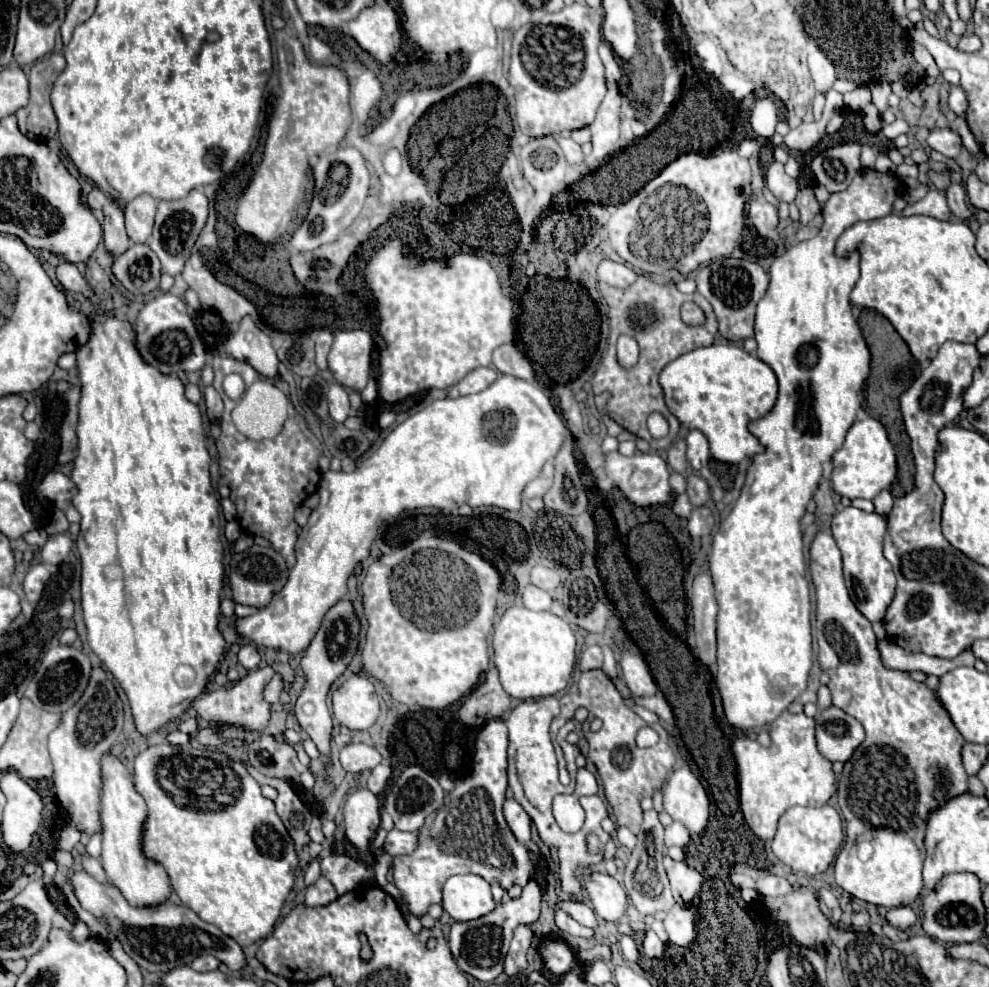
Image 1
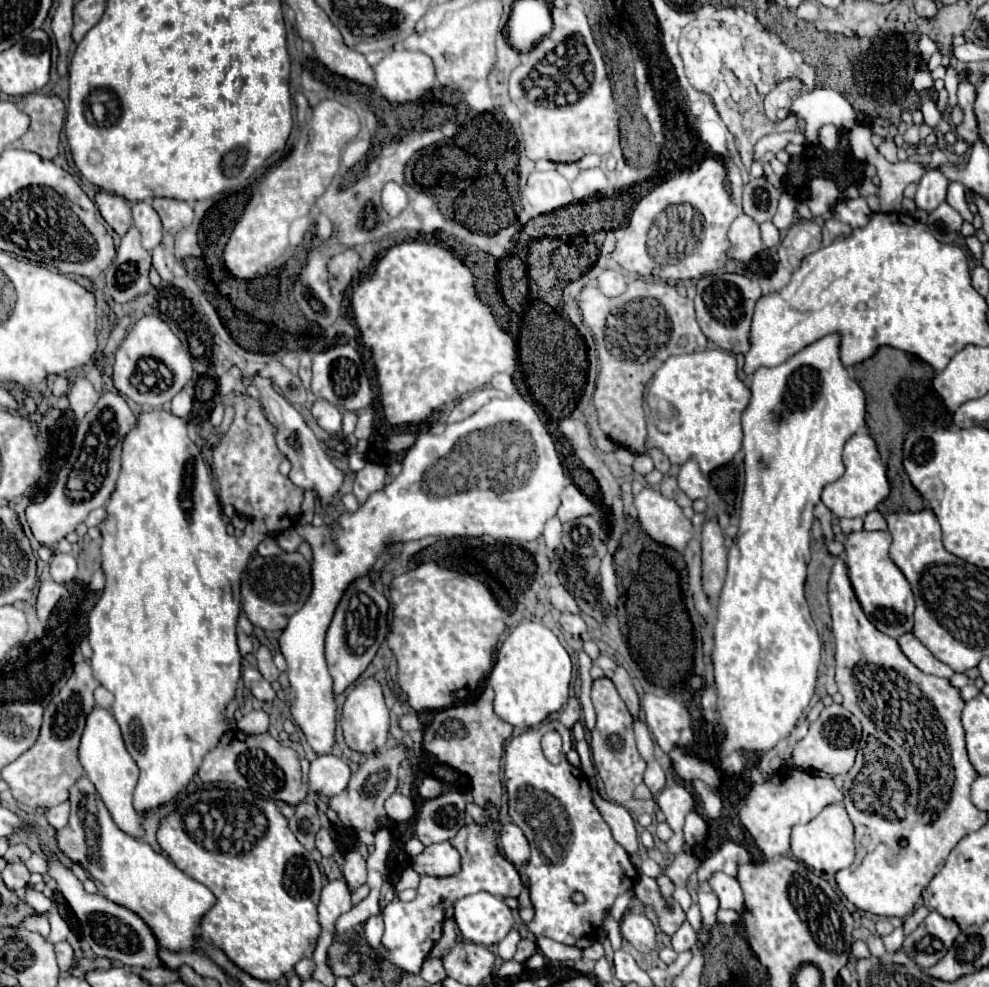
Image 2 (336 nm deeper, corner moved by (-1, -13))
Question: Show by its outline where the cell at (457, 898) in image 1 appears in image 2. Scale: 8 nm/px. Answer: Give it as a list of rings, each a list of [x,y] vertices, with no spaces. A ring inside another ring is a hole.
[[[479,891],[455,901],[455,921],[467,941],[479,945],[497,945],[515,925],[511,909],[503,899]]]

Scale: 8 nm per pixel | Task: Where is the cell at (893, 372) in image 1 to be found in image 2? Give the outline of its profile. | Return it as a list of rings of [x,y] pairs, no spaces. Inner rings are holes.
[[[881,347],[871,359],[855,365],[855,377],[859,381],[859,387],[865,393],[867,399],[867,427],[877,443],[877,449],[881,453],[881,461],[887,467],[887,477],[891,483],[891,495],[887,497],[889,505],[907,509],[907,511],[921,511],[921,497],[915,489],[911,489],[909,479],[903,471],[901,465],[901,445],[905,435],[919,425],[925,425],[931,421],[933,427],[951,425],[951,415],[949,413],[933,413],[933,367],[927,365],[923,359],[893,349],[893,347]]]

